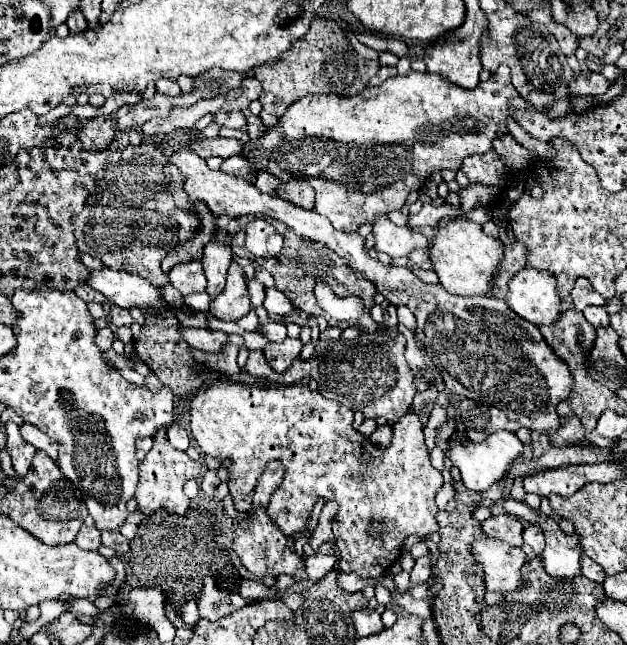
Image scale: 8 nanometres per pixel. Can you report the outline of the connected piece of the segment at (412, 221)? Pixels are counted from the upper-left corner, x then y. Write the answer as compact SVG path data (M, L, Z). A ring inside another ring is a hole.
M426 203L426 205L420 209L420 213L416 213L416 215L408 215L408 223L406 223L406 227L410 227L410 229L422 227L422 225L436 227L436 223L438 223L442 217L446 217L446 215L456 217L456 215L460 215L460 213L464 213L464 211L462 211L462 209L460 209L460 211L454 211L454 209L448 207L448 205L434 207L434 205Z

